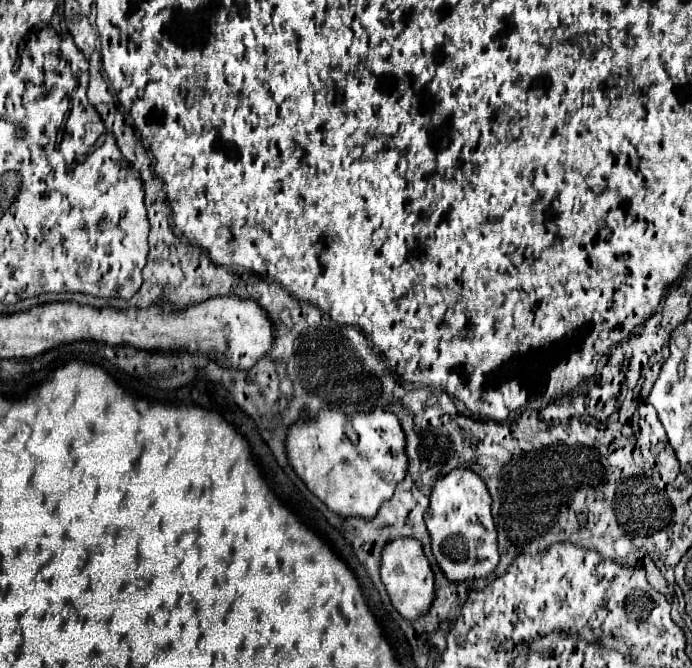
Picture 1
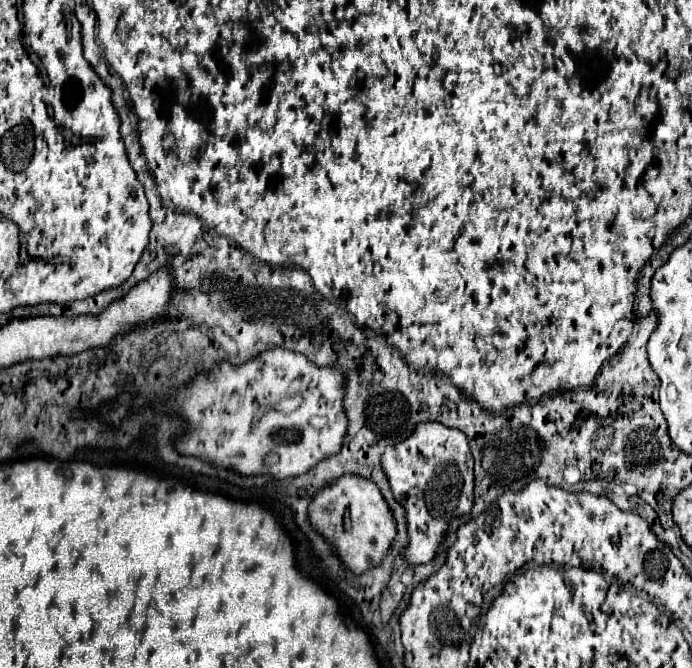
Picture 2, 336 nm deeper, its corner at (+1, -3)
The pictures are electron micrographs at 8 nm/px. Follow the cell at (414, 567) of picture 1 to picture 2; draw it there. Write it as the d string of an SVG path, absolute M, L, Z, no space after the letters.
M341 474L335 482L321 486L309 504L309 522L353 574L377 566L395 538L395 518L379 488L357 474Z

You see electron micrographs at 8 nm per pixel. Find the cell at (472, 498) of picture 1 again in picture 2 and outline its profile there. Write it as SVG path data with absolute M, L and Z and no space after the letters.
M419 422L409 438L403 442L389 446L381 454L381 466L387 476L389 488L395 496L395 500L405 508L407 516L407 530L409 530L409 544L405 546L401 558L407 564L423 564L429 562L435 556L435 550L439 544L443 544L443 534L449 528L449 520L453 516L469 514L473 506L473 456L469 448L469 440L461 430L453 430L443 426L441 422Z

